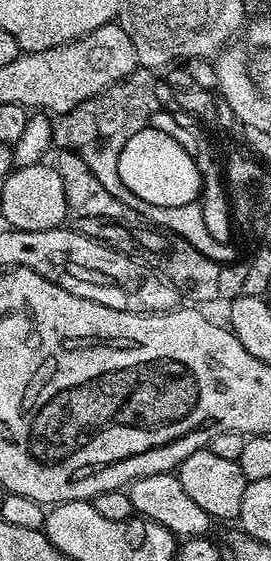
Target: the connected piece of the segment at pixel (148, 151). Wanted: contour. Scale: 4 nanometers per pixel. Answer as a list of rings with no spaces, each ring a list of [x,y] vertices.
[[[149,126],[133,135],[121,150],[119,176],[132,196],[160,207],[184,206],[197,201],[203,187],[198,162],[190,157],[183,144]]]

